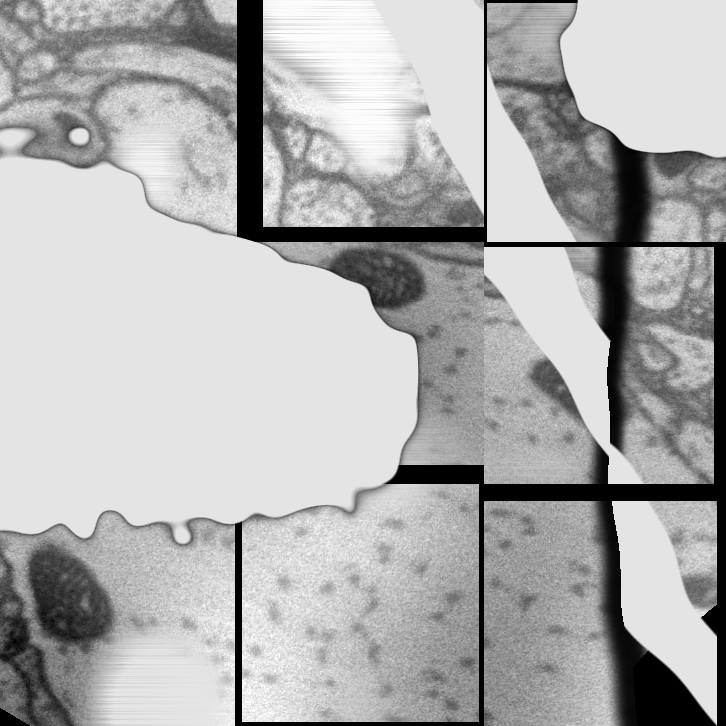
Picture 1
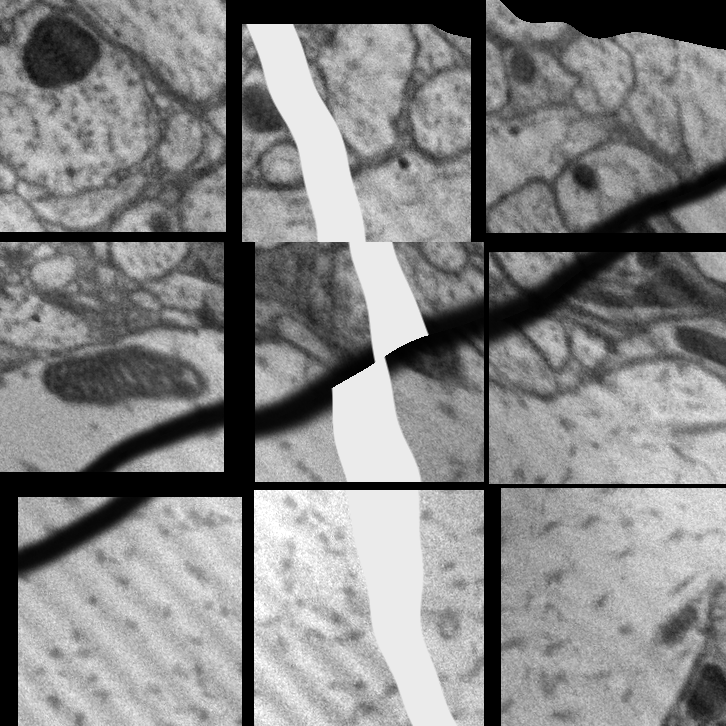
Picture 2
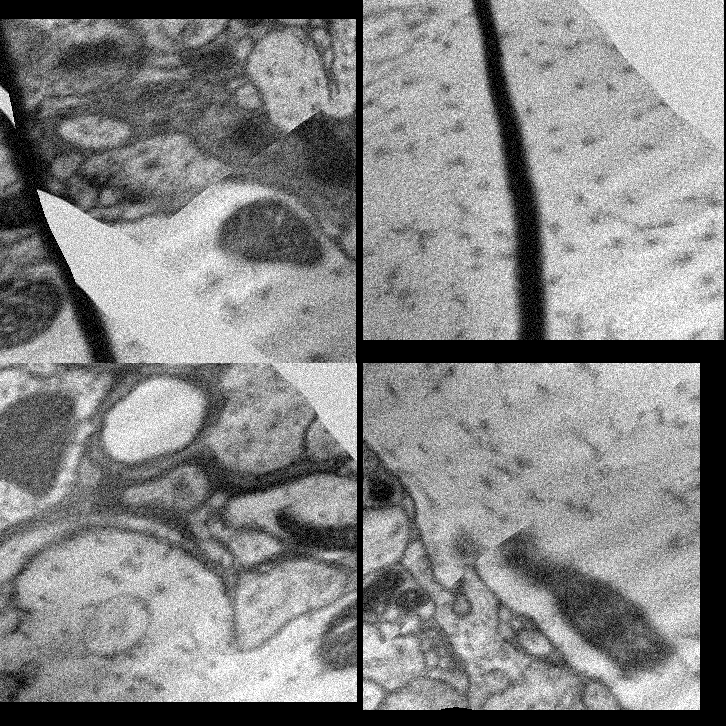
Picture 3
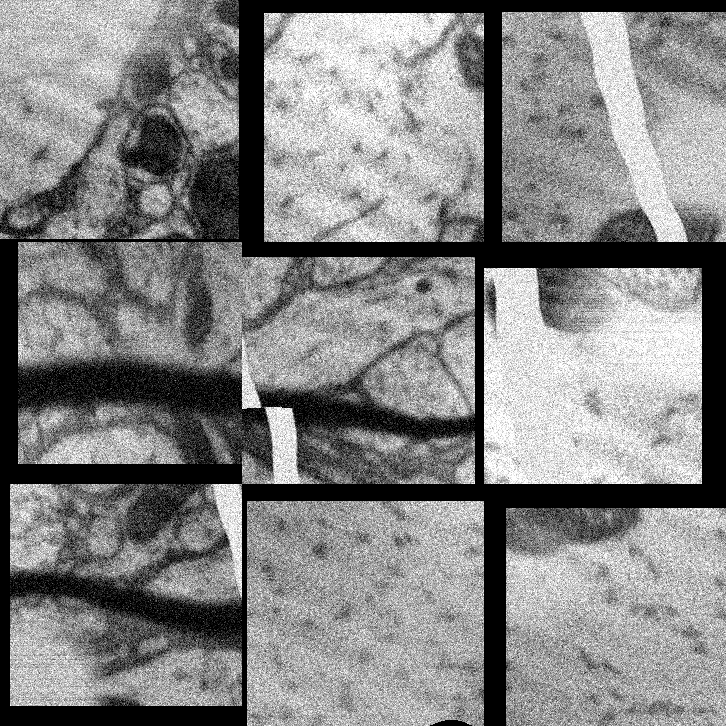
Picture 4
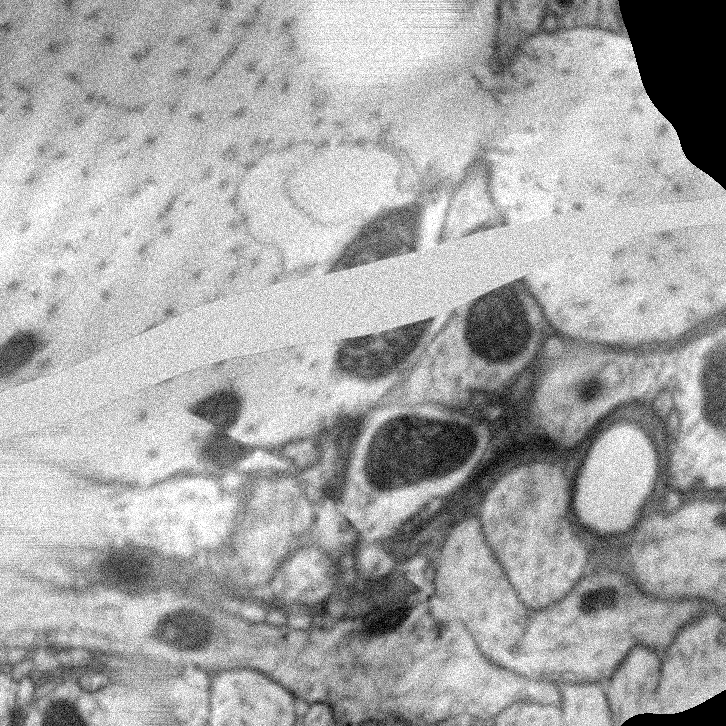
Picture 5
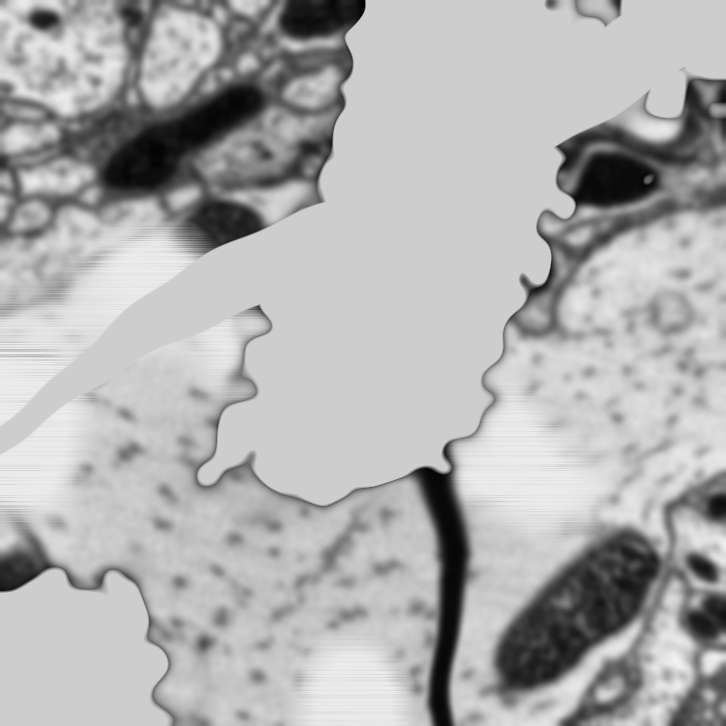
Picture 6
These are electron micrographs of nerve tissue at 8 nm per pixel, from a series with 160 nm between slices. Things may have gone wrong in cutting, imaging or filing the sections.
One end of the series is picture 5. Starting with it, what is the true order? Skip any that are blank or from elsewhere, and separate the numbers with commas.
5, 6, 3, 1, 4, 2

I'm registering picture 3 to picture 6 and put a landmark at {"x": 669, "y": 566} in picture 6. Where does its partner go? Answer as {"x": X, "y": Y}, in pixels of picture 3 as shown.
{"x": 421, "y": 545}

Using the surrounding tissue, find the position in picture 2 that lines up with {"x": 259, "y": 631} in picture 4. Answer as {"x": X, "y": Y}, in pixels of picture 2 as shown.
{"x": 85, "y": 698}

